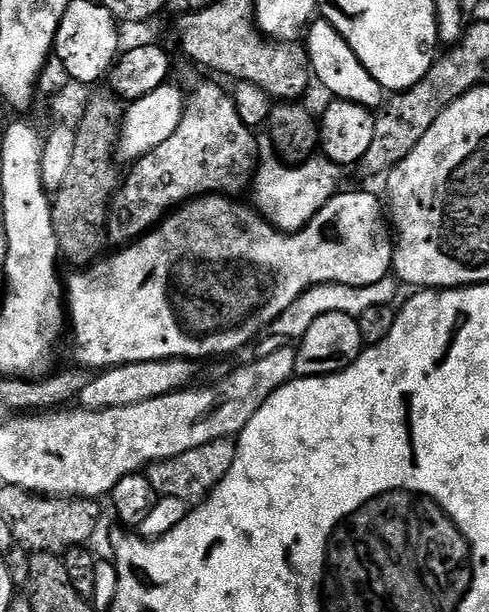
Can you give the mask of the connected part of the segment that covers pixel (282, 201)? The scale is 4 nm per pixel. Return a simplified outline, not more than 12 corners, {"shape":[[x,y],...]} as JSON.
{"shape":[[323,156],[267,162],[257,204],[297,233],[336,194],[341,170]]}

